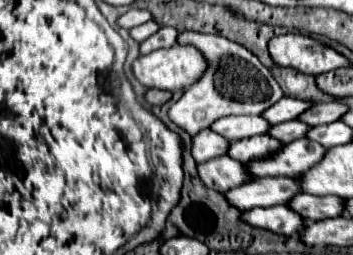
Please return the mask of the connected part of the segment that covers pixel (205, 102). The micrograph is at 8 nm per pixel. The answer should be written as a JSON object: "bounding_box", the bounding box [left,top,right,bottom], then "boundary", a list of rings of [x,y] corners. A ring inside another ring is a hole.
{"bounding_box":[169,31,283,135],"boundary":[[[191,31],[179,33],[177,41],[179,45],[195,45],[209,61],[209,69],[203,79],[185,89],[183,97],[169,109],[171,121],[175,121],[187,133],[193,135],[201,129],[209,129],[213,121],[227,115],[261,115],[265,109],[269,109],[269,105],[275,105],[283,97],[271,71],[243,45],[219,35],[201,35]]]}

